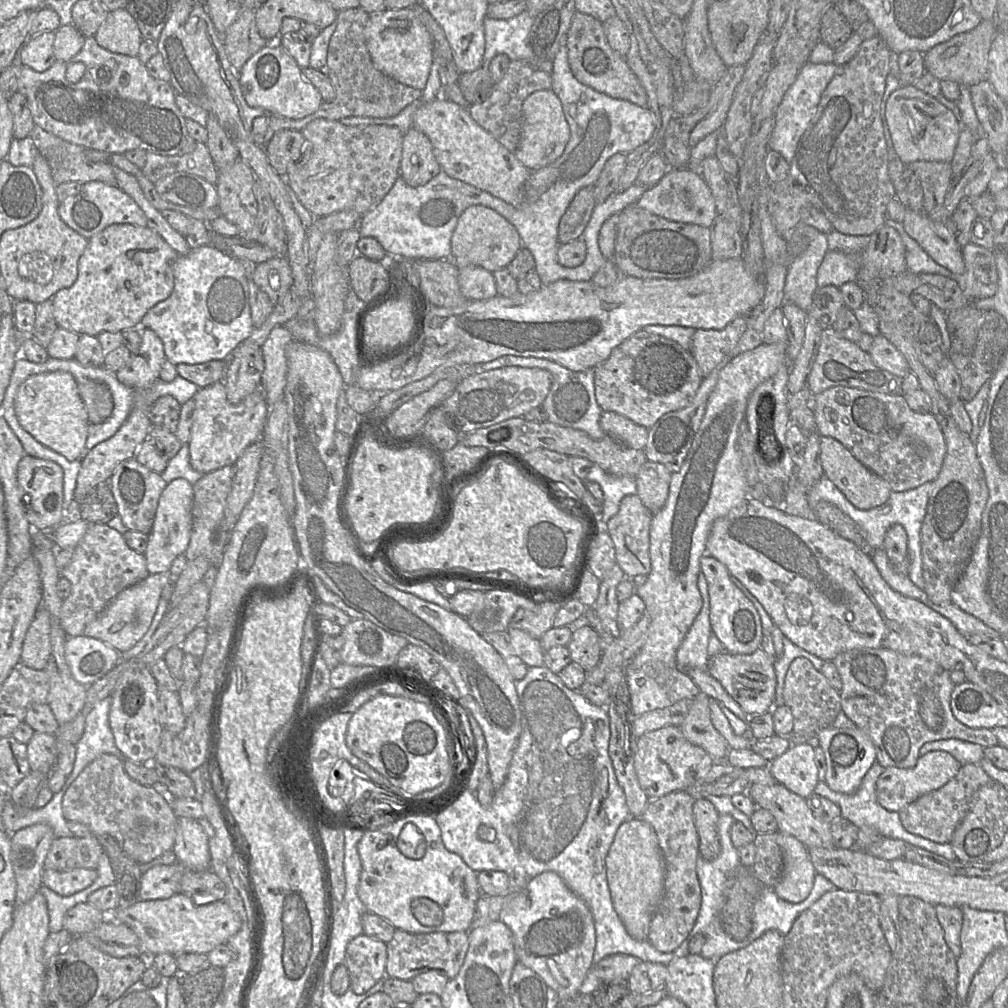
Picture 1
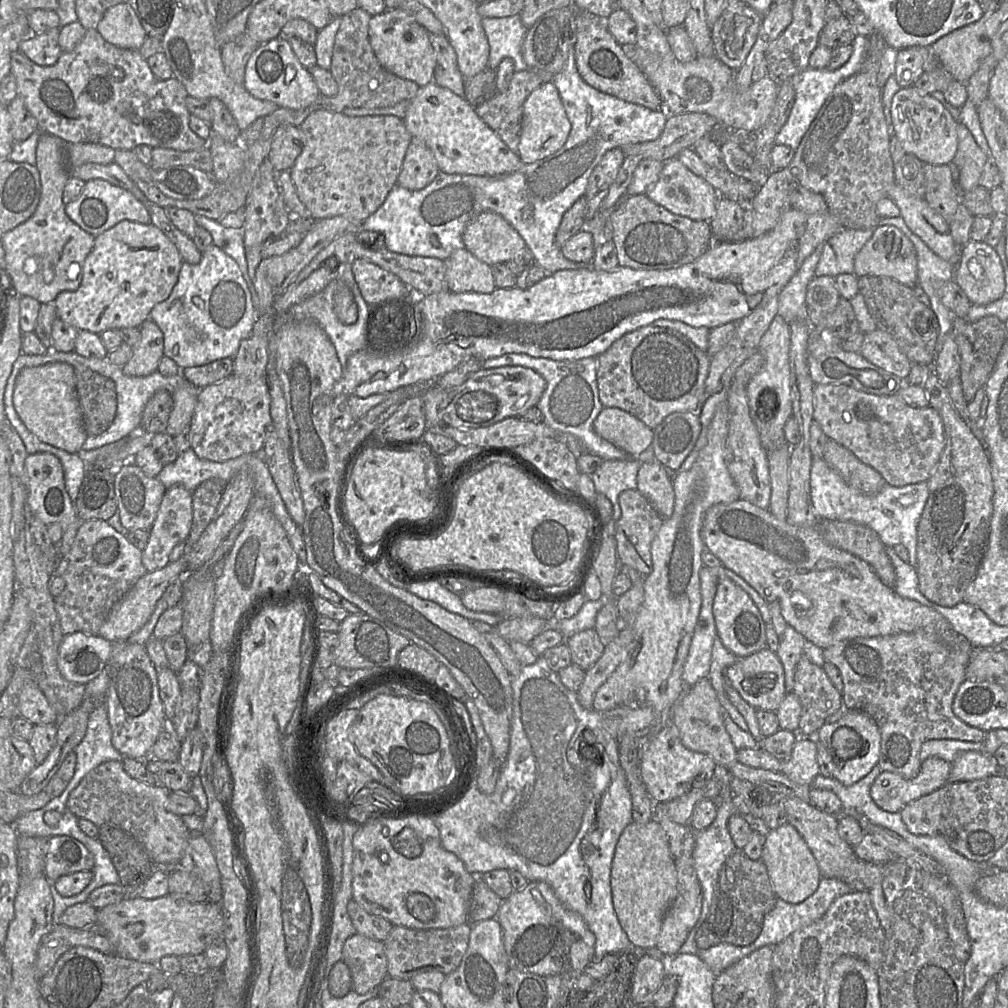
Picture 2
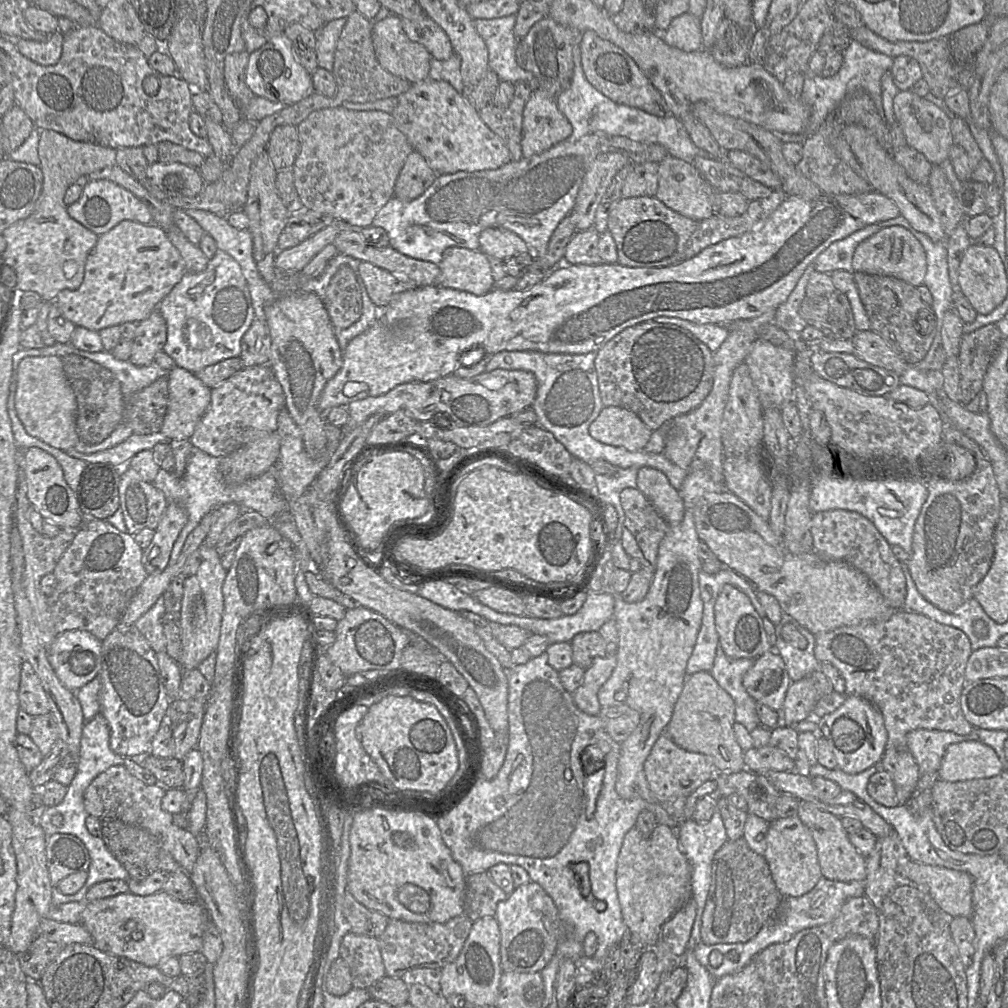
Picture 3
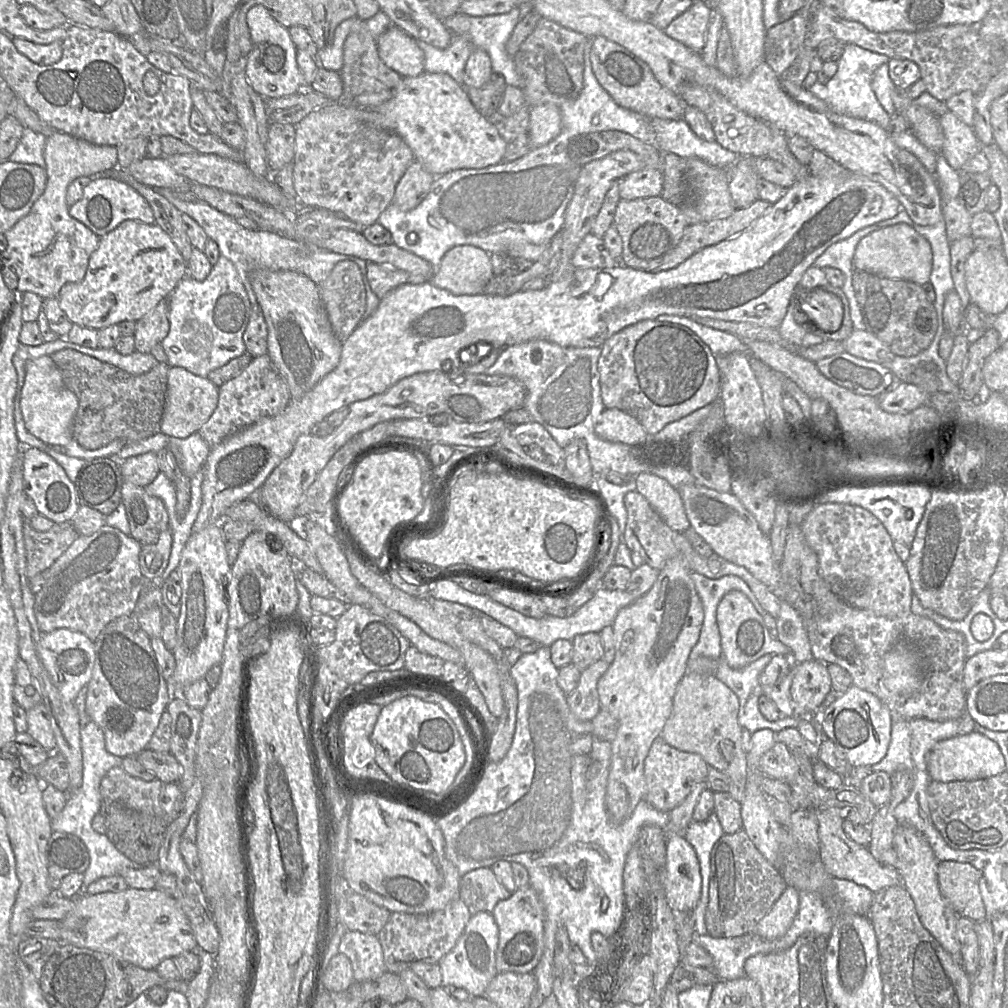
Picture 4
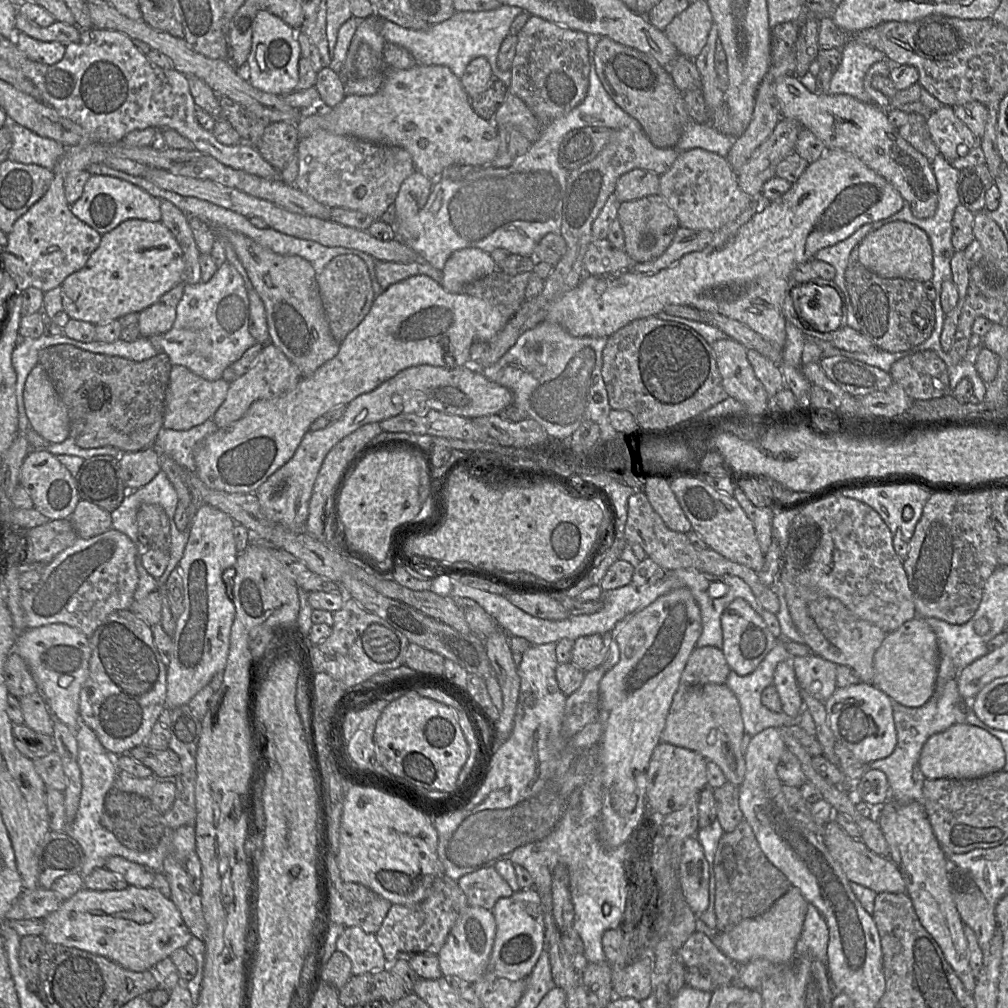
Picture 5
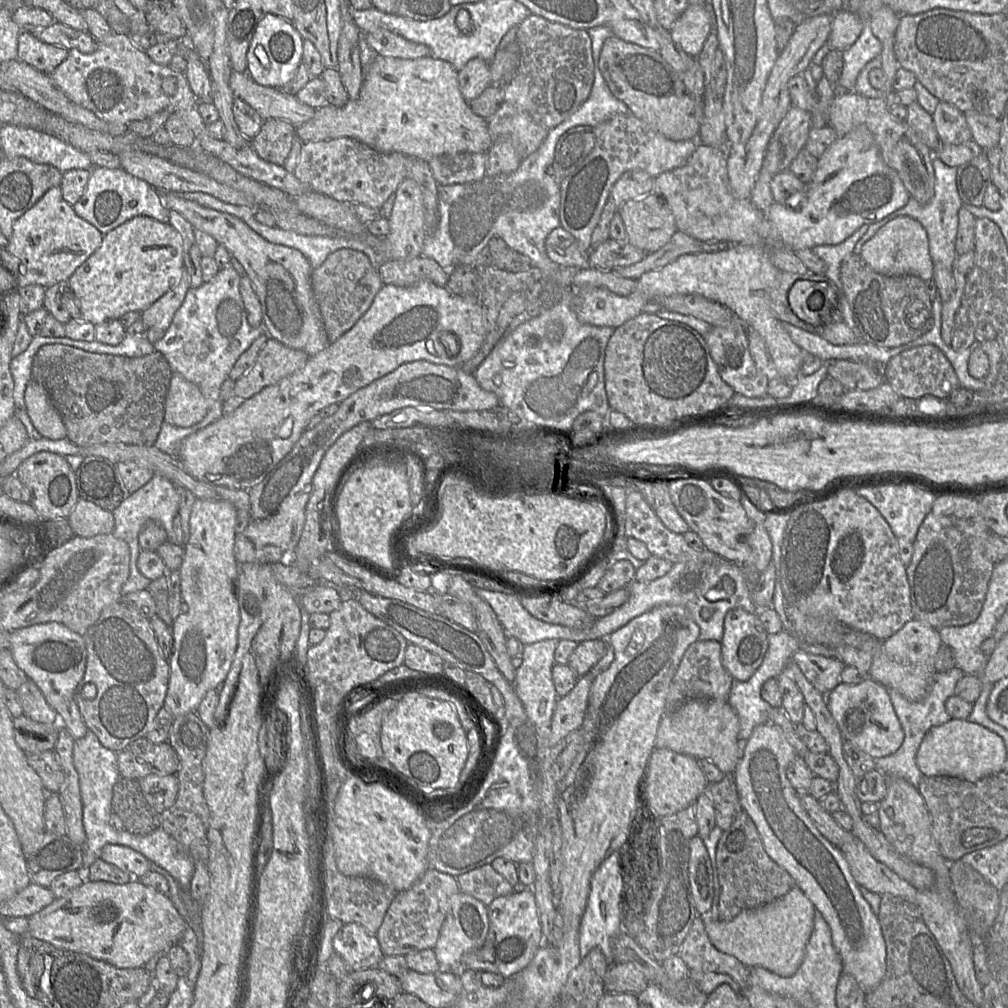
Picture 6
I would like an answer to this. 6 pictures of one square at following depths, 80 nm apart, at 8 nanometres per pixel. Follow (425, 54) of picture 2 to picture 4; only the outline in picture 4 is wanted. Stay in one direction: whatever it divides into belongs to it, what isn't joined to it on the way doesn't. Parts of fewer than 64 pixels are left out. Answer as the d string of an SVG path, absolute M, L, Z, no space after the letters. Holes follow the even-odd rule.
M390 25L376 44L381 60L402 78L416 77L425 72L424 52L414 38L396 25Z

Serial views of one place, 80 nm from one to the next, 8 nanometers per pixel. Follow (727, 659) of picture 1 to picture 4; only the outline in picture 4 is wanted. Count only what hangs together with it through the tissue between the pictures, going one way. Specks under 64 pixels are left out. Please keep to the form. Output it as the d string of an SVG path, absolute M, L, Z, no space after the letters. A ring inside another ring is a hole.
M773 655L760 675L764 695L777 705L782 716L794 716L790 689L793 679L793 664L784 655Z

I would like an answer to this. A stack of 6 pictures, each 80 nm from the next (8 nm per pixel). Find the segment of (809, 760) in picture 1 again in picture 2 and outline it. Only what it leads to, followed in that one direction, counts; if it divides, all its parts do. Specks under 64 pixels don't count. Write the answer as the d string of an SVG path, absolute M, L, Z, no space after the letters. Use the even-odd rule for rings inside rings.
M798 736L790 758L782 761L780 772L799 785L812 786L815 777L820 774L817 744Z

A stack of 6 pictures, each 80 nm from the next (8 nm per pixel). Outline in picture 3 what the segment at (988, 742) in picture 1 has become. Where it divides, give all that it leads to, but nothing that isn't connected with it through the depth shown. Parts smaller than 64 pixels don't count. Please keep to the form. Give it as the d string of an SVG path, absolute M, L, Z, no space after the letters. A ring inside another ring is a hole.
M901 609L895 610L895 612L885 620L866 621L857 625L842 626L827 632L818 633L815 635L815 641L814 655L816 659L820 663L831 663L839 670L846 684L844 694L846 696L859 696L864 698L871 702L881 712L884 718L884 725L887 730L887 742L880 765L883 770L886 770L892 776L899 805L904 805L913 795L916 794L916 786L919 780L919 767L907 744L908 733L917 729L927 729L950 731L959 735L968 735L974 729L973 725L971 725L964 717L960 704L961 693L966 682L966 665L973 652L969 638L958 628L940 624L923 614L918 614L907 609Z

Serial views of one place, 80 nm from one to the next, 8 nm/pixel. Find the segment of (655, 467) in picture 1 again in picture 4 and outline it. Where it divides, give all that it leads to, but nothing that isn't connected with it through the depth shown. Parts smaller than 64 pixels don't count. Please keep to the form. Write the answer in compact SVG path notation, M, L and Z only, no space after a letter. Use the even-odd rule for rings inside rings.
M641 472L635 476L635 483L636 491L645 497L671 529L684 532L691 528L678 490L666 479L652 473Z

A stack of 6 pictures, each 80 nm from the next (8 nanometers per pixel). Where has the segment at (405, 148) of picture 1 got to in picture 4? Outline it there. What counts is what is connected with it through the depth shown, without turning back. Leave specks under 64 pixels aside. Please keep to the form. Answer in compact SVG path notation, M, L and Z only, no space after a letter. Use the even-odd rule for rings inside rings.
M414 160L396 186L393 203L404 211L414 209L427 196L434 180L435 176Z

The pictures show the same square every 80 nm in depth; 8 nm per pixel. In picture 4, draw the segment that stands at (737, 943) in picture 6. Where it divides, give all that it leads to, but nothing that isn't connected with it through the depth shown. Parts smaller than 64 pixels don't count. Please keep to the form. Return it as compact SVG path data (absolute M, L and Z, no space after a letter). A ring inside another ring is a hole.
M788 886L753 930L766 939L782 937L793 923L799 908L799 890Z

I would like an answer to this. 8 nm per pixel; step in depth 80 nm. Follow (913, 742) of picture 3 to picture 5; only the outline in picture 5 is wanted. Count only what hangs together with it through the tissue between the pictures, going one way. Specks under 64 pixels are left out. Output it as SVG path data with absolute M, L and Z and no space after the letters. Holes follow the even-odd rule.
M951 679L943 686L935 686L930 699L921 707L911 708L892 701L897 744L891 755L884 759L870 763L870 769L884 772L890 786L890 799L898 802L907 791L911 791L912 783L924 784L926 779L919 765L922 748L926 741L934 734L943 732L954 724L967 723L966 718L970 701L965 700L959 694L957 680ZM969 701L968 704L965 702Z

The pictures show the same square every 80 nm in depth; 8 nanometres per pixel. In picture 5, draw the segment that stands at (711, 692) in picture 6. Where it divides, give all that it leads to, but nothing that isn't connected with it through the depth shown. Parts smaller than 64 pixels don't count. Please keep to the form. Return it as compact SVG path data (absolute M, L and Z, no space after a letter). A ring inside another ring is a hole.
M714 646L695 647L684 667L680 682L686 685L726 684L730 671L722 649Z

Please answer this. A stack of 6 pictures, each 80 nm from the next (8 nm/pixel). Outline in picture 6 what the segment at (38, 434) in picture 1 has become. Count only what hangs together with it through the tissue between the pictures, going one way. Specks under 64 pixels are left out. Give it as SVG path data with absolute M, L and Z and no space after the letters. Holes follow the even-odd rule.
M30 380L24 392L25 410L42 437L51 440L66 438L66 428L45 388Z

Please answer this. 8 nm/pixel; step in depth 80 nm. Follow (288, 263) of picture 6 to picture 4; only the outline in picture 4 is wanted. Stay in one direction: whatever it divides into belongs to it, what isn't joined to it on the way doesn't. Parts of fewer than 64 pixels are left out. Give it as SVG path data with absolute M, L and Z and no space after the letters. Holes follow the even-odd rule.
M255 269L250 281L267 324L267 354L285 378L291 400L299 400L337 367L341 356L342 342L332 329L320 288L292 270Z

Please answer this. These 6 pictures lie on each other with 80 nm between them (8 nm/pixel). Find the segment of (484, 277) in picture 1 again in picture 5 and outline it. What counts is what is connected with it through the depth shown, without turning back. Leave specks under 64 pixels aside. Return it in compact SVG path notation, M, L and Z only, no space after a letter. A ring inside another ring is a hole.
M478 248L453 252L442 271L441 286L450 293L461 293L465 285L496 271L491 255Z

